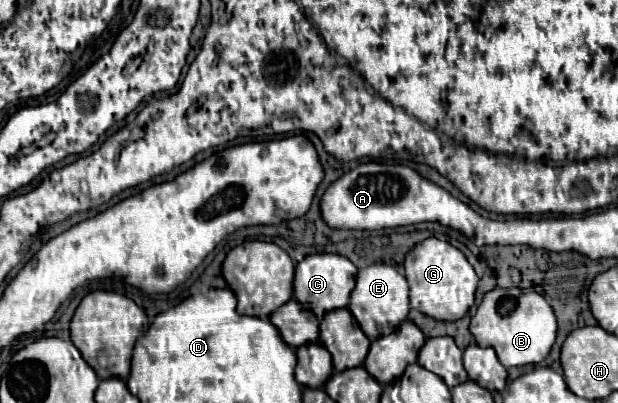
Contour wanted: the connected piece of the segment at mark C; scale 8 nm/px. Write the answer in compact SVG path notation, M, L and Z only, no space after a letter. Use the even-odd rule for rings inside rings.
M332 253L308 255L296 265L294 299L302 305L302 309L310 309L318 319L322 319L324 313L348 305L350 291L354 289L356 271L358 269L342 255L332 255Z

